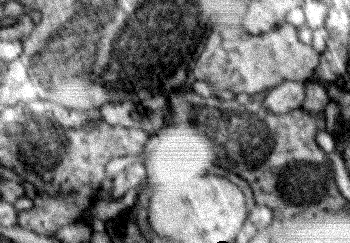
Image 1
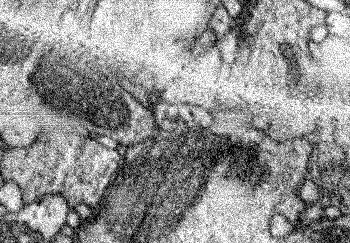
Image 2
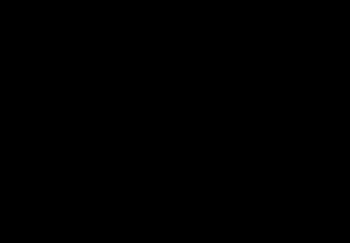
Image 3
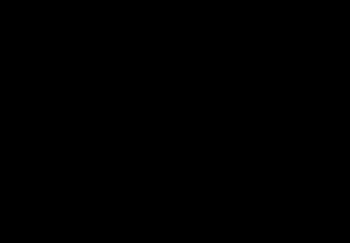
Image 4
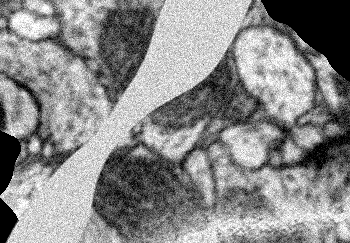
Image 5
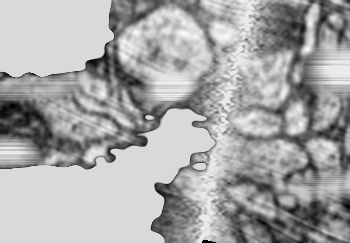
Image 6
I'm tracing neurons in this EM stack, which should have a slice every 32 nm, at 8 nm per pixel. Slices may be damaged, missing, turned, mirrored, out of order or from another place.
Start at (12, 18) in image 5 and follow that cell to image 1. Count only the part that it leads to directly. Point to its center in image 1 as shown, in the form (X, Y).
(287, 96)

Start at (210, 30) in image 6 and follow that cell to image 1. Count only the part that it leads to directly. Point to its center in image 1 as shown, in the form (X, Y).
(261, 216)

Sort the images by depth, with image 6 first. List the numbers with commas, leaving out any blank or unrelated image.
6, 1, 2, 5

